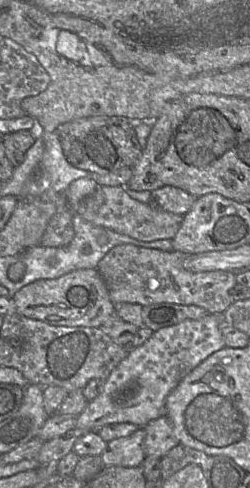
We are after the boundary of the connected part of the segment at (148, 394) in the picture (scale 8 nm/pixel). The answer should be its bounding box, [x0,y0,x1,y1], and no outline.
[75,314,226,432]

